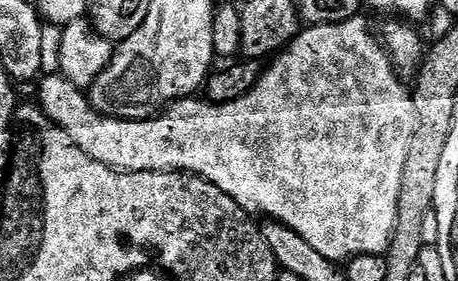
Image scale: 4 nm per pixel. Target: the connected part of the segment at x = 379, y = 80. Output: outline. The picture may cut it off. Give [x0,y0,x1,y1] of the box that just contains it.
[38,17,418,261]

